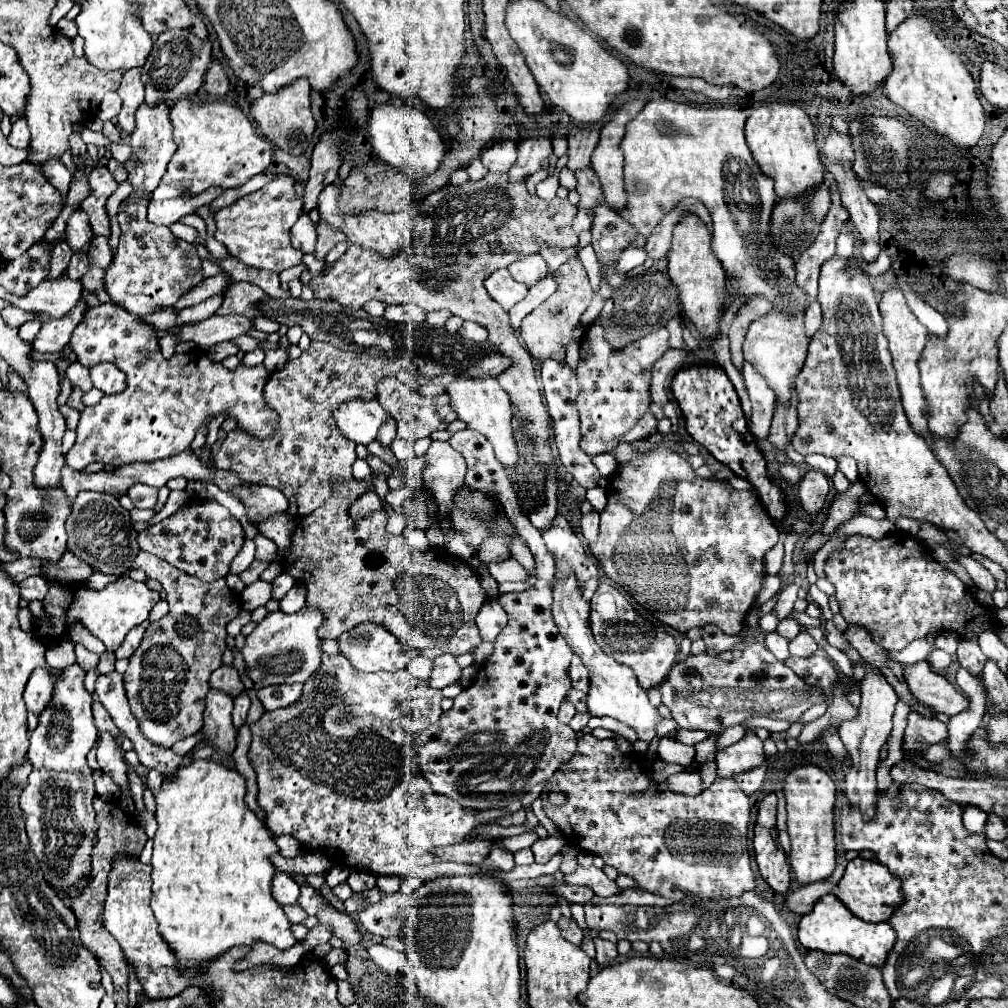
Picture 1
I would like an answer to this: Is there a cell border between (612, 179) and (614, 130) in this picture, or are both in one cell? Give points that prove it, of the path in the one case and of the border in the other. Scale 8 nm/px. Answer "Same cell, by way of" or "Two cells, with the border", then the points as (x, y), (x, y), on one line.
Same cell, by way of (604, 172)

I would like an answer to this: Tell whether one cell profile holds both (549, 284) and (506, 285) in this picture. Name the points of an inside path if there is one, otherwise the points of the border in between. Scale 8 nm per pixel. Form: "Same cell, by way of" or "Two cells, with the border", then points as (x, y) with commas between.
Two cells, with the border (508, 311), (511, 310), (511, 308), (514, 308), (521, 300), (523, 300), (523, 298), (525, 298), (525, 296), (527, 296), (528, 287)

